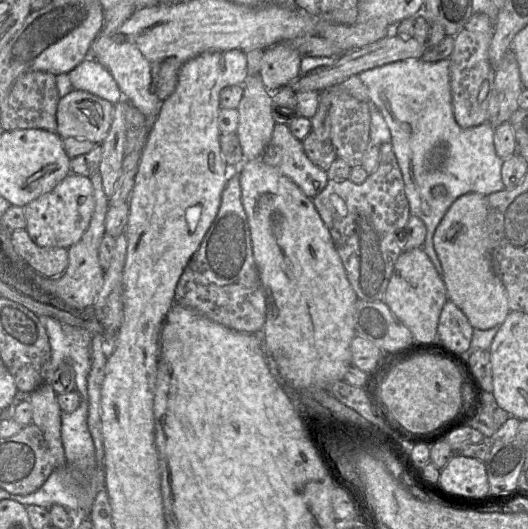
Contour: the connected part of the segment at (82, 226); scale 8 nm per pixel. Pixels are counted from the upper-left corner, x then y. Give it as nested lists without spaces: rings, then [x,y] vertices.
[[[71,172],[50,192],[41,195],[24,207],[25,229],[40,247],[68,249],[76,244],[87,230],[94,208],[91,179]]]

